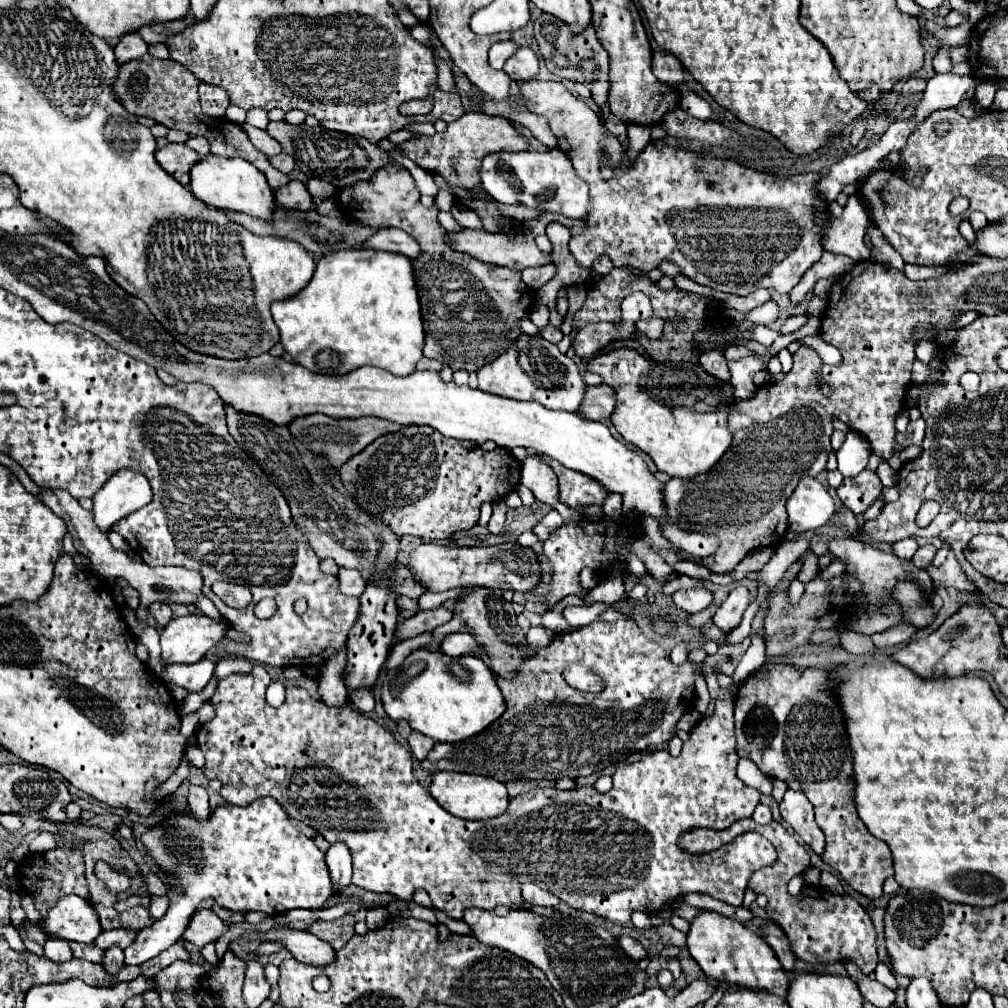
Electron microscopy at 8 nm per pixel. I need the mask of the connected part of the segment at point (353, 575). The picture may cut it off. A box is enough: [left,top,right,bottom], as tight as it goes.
[339,568,367,596]

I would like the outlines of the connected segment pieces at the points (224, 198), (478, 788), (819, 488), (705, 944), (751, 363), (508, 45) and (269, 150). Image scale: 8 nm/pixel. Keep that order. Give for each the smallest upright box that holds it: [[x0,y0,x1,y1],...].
[[191,156,275,220],[429,772,509,820],[787,476,835,532],[687,912,789,998],[729,352,773,400],[489,40,517,70],[243,124,283,156]]

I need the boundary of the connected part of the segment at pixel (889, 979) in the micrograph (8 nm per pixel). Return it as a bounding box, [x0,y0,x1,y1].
[875,964,899,990]

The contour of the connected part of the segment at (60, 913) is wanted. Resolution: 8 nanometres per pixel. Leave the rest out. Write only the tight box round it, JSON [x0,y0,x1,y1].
[41,896,103,944]

